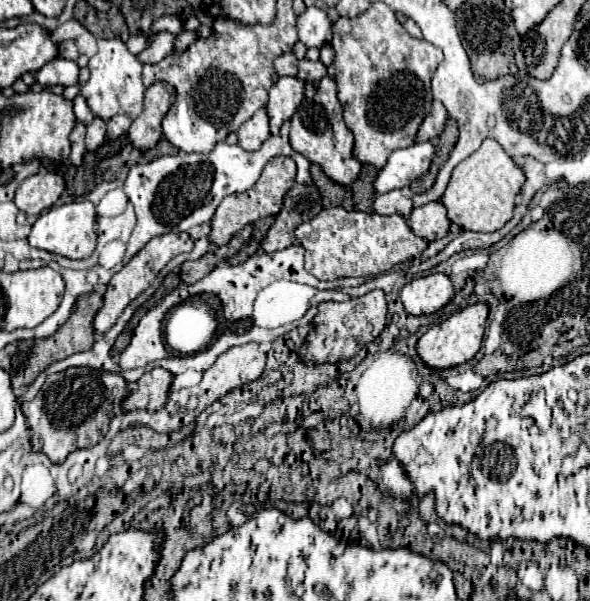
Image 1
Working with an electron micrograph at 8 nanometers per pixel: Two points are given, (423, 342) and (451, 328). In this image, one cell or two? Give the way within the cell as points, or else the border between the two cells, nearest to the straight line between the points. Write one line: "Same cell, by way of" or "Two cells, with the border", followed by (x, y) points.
Same cell, by way of (432, 344), (442, 337)

